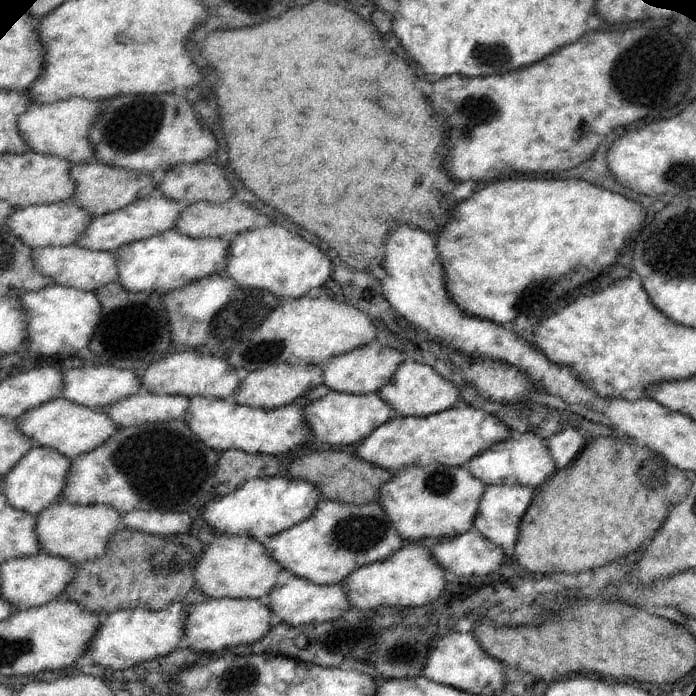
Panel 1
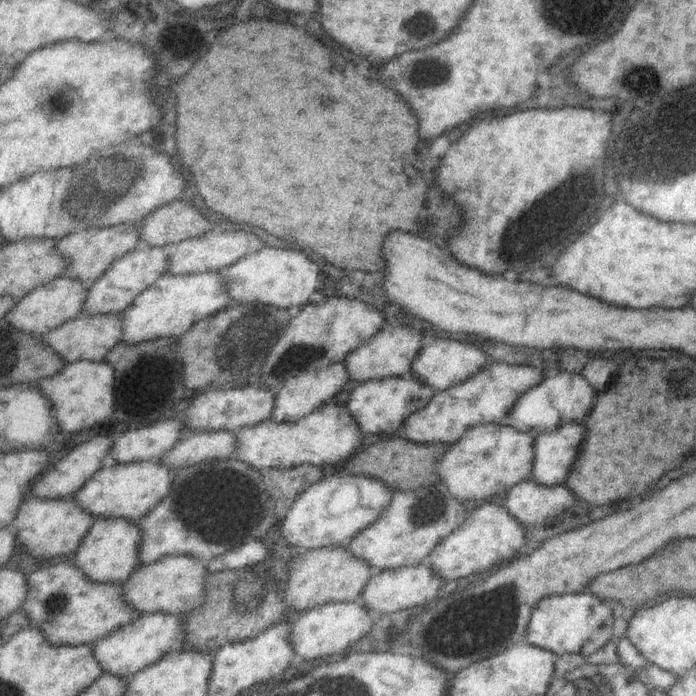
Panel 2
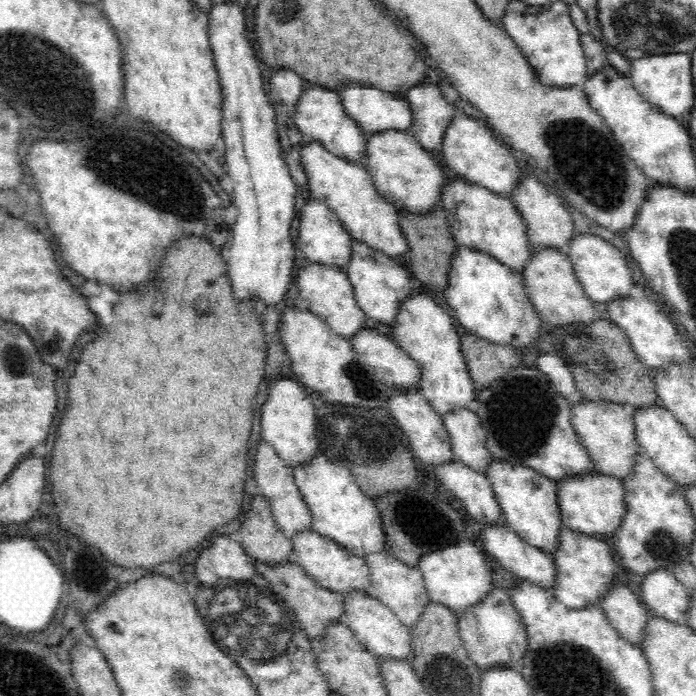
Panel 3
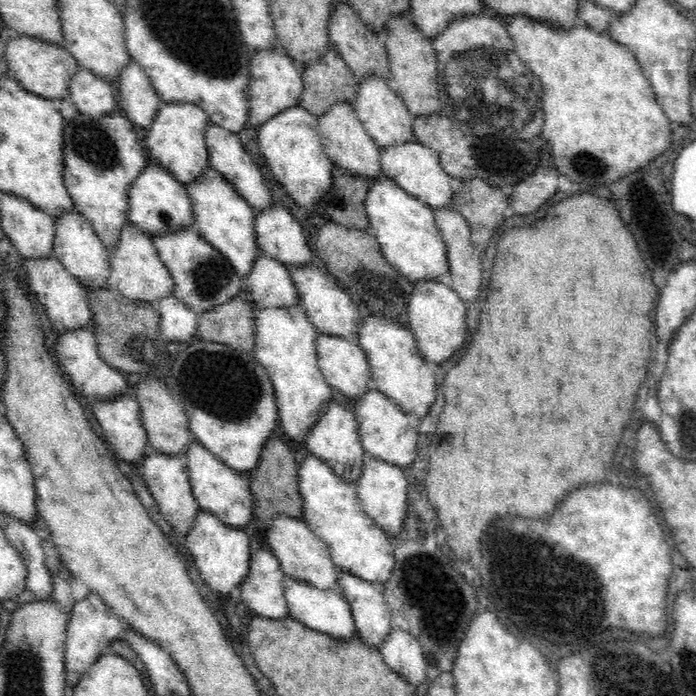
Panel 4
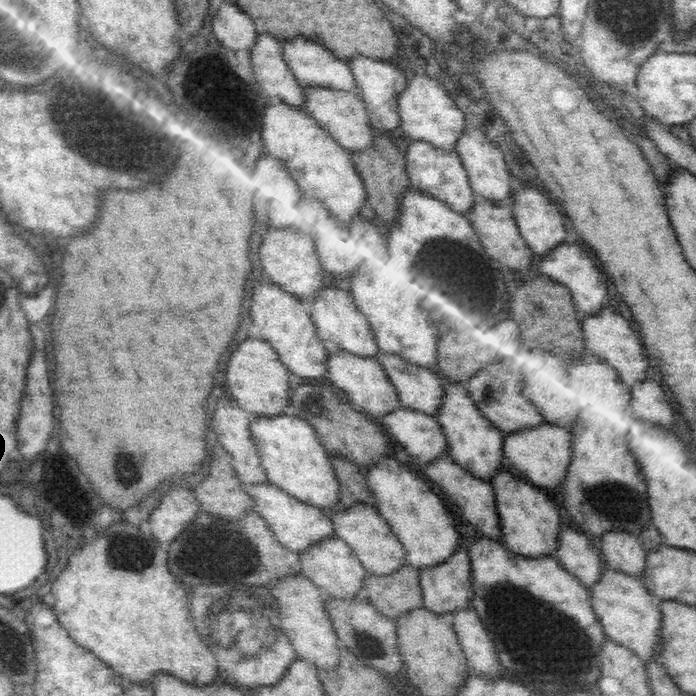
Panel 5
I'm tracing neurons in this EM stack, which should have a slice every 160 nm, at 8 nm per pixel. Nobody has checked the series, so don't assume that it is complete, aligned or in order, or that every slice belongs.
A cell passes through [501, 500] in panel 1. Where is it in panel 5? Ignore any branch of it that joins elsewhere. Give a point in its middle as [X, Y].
[311, 65]

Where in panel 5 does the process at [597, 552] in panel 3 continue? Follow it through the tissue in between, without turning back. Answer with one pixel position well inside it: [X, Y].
[528, 523]

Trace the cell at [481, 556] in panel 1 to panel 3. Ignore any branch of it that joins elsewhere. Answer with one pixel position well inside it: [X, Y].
[431, 113]

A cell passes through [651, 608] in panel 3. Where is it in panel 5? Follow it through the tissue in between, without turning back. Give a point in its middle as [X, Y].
[624, 552]

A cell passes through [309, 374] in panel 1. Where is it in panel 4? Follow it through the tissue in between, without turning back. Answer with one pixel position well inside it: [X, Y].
[346, 367]

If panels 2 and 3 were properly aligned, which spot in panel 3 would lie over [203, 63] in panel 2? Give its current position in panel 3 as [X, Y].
[116, 568]

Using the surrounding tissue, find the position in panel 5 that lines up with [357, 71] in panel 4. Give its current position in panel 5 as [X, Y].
[381, 627]

